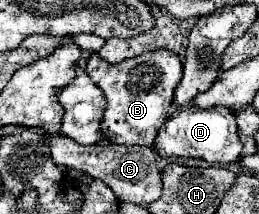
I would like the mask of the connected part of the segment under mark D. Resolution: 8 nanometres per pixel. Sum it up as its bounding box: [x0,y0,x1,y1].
[156,107,242,163]

